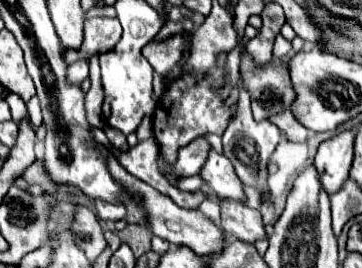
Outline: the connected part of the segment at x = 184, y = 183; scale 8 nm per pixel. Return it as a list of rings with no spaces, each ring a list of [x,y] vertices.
[[[195,175],[195,177],[181,177],[175,187],[179,187],[181,191],[197,191],[197,189],[203,187],[203,179],[199,175]]]

